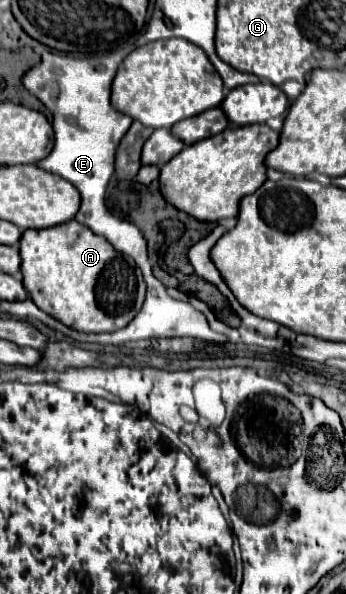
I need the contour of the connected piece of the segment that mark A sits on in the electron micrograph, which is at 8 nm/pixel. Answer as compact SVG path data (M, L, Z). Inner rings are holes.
M76 219L48 227L48 229L28 229L20 237L20 271L22 283L28 289L30 299L48 315L62 321L66 327L80 333L90 333L86 329L122 329L134 319L144 303L144 279L142 271L128 259L118 253L104 237L92 235L88 227L80 225Z

